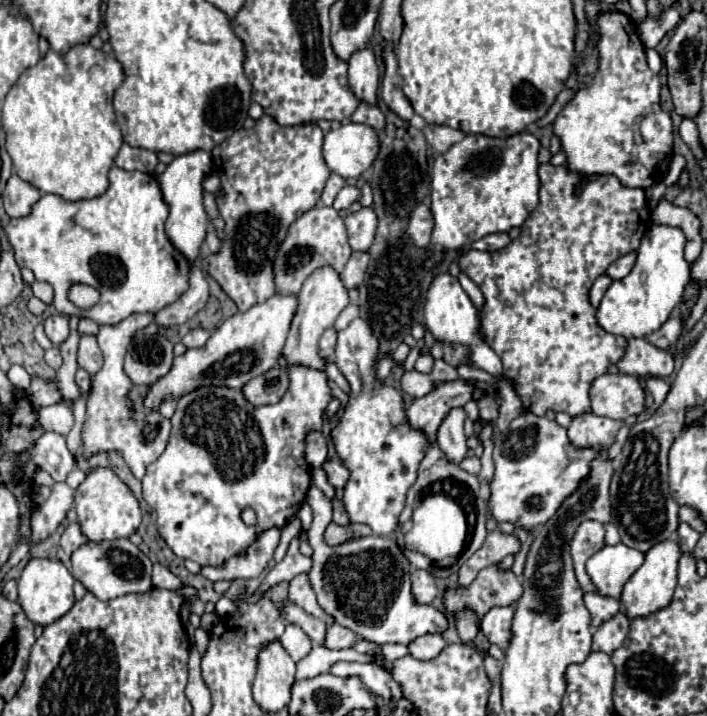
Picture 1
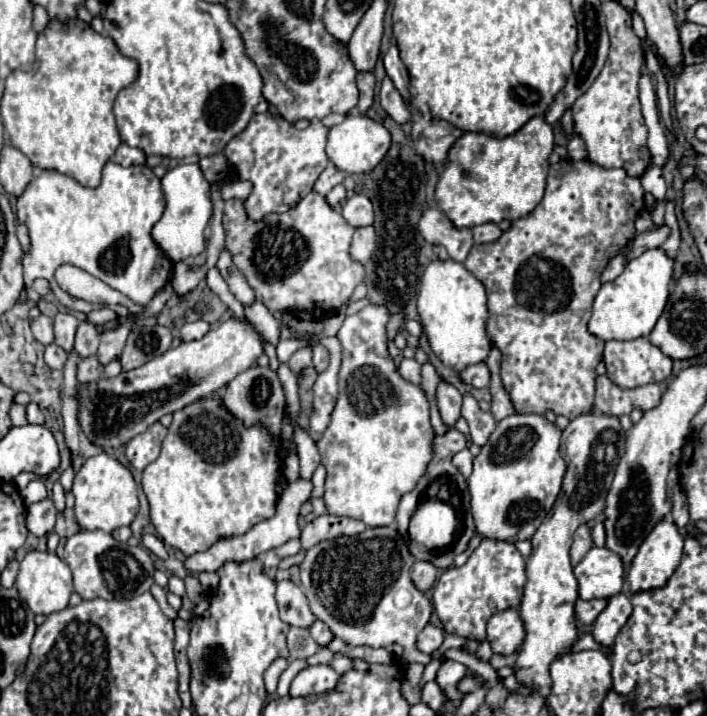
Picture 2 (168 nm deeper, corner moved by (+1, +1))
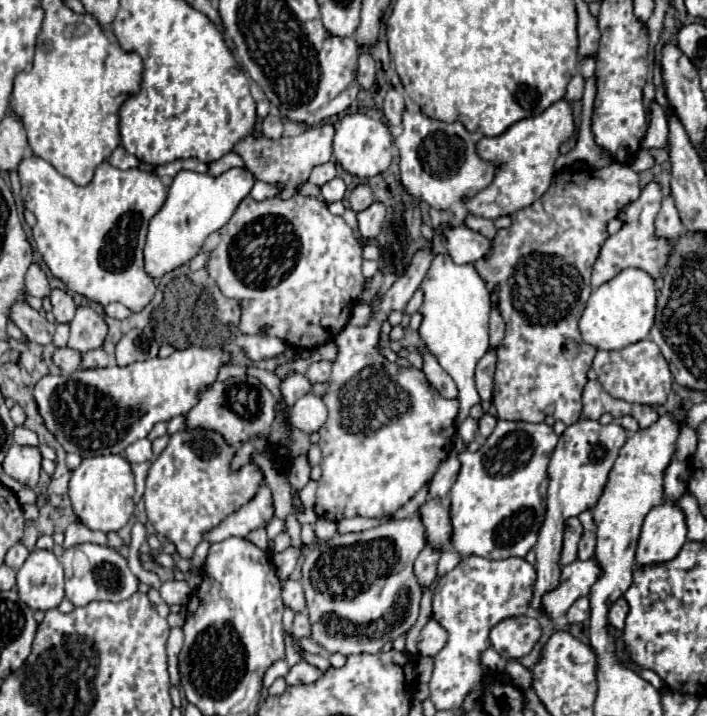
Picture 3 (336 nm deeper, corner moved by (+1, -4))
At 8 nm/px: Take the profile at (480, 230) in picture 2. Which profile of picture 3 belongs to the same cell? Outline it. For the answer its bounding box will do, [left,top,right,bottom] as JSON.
[464,216,496,240]

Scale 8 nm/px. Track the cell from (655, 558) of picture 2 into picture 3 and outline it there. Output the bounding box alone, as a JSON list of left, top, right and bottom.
[636,502,684,568]

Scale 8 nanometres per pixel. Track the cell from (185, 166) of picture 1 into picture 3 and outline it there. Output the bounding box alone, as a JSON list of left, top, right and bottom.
[144,168,254,278]

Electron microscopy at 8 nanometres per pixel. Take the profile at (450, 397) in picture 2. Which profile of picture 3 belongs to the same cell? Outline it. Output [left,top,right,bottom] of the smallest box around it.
[424,352,458,398]

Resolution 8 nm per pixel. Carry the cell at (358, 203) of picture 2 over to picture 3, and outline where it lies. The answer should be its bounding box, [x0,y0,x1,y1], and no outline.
[350,184,374,212]

